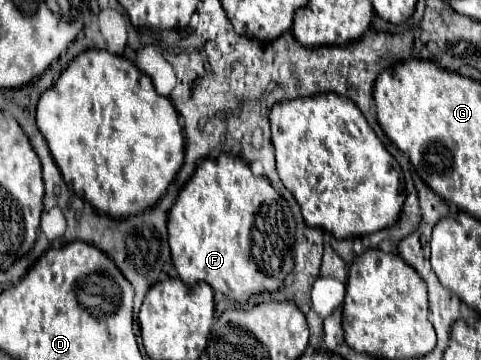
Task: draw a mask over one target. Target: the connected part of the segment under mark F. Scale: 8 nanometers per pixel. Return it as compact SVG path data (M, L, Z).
M228 152L204 158L192 178L180 190L168 214L168 242L172 262L184 284L206 282L230 300L246 302L252 294L278 290L292 270L292 250L296 242L296 218L288 200L264 176L252 174L250 166Z

